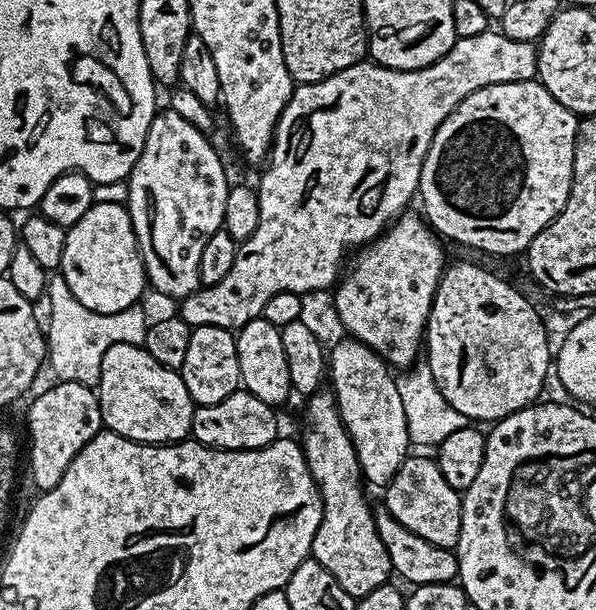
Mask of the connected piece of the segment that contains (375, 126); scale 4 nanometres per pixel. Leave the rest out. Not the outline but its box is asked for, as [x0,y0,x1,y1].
[180,31,538,331]

